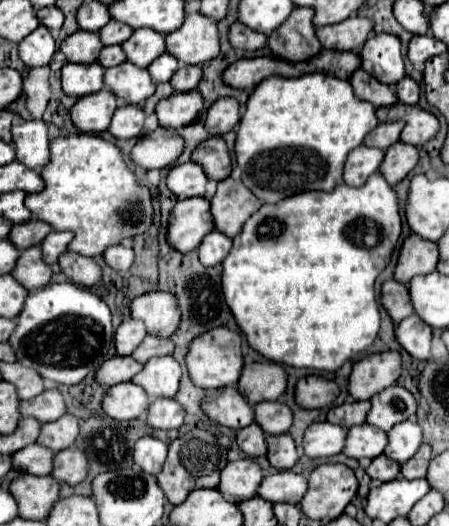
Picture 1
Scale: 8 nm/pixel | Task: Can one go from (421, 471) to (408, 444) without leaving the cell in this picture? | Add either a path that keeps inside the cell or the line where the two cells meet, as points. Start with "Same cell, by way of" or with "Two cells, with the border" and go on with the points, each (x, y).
Two cells, with the border (401, 465), (403, 465), (403, 463), (406, 463), (409, 459), (412, 459), (413, 455), (416, 455), (416, 452), (419, 450), (419, 447), (422, 444)

